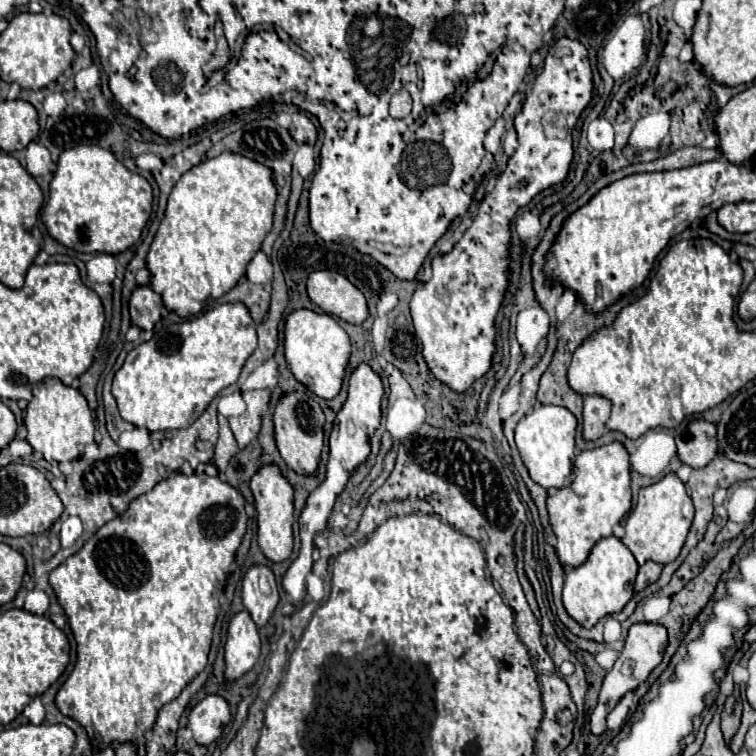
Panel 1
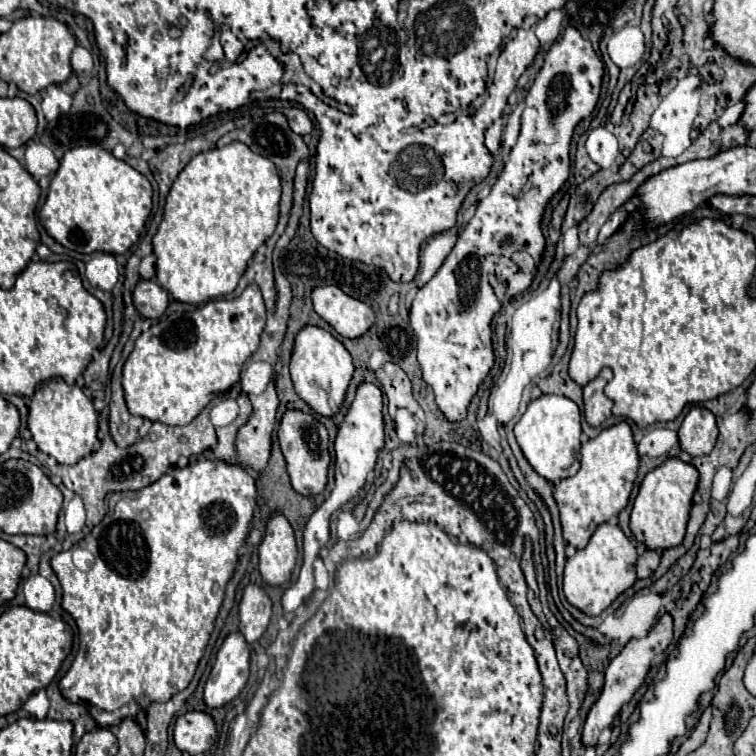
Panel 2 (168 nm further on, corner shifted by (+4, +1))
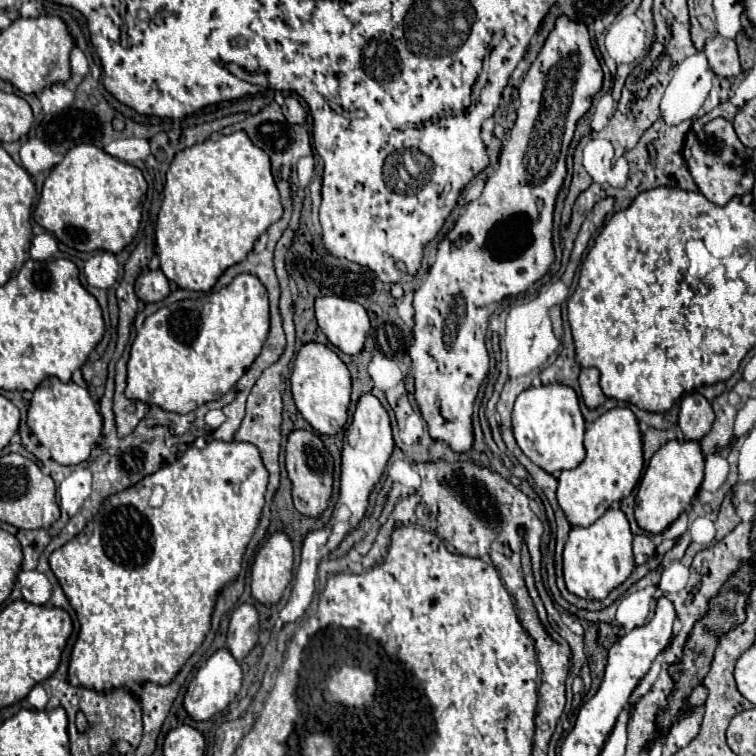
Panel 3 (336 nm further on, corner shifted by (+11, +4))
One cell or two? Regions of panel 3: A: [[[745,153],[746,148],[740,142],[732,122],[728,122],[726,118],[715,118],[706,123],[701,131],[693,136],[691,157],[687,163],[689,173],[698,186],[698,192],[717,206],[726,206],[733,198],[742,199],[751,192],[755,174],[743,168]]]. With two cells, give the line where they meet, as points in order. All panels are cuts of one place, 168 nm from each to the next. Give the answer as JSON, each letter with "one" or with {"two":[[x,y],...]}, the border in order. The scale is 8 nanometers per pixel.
{"A":"one"}

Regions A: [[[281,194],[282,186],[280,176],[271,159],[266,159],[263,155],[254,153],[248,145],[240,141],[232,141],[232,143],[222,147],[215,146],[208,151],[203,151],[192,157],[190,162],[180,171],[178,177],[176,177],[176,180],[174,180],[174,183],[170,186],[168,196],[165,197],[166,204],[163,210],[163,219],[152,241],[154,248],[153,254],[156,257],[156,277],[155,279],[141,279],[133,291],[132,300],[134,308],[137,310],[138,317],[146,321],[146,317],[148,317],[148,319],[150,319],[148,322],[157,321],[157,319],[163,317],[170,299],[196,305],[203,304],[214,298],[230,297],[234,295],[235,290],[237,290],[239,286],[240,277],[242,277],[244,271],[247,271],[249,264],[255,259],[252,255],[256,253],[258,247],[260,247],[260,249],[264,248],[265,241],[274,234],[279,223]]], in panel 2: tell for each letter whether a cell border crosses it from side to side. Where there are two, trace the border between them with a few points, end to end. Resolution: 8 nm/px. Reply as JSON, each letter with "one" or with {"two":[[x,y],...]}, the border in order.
{"A":{"two":[[156,279],[164,289],[170,298]]}}

